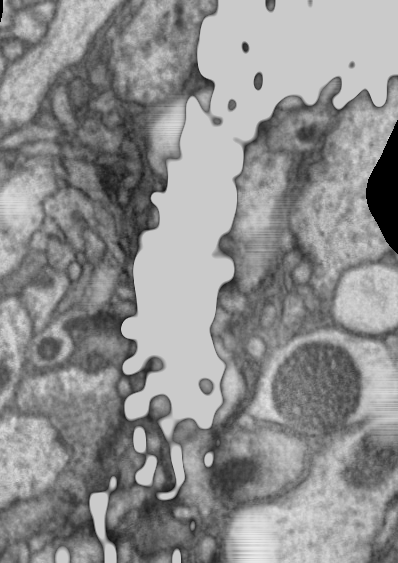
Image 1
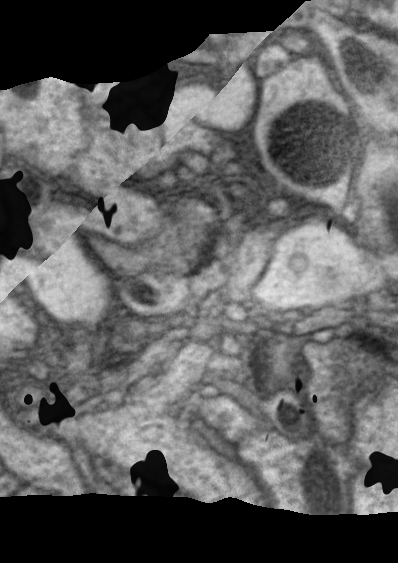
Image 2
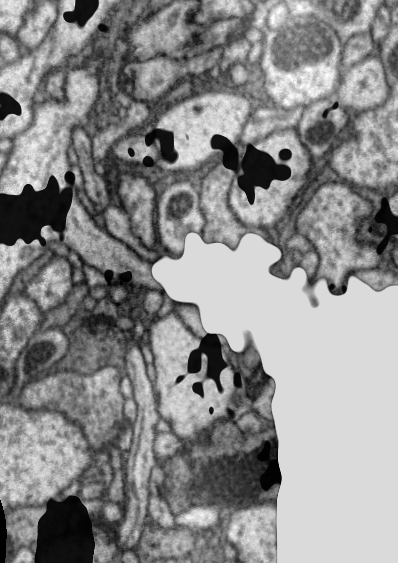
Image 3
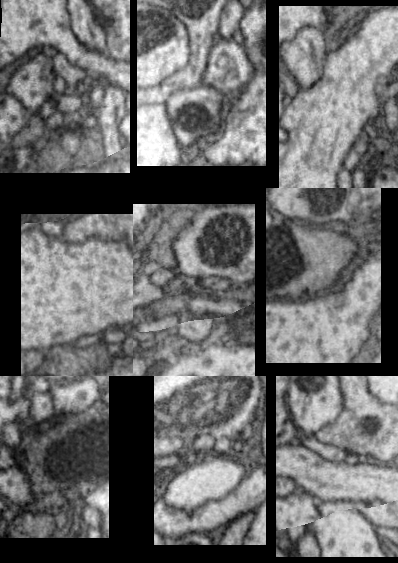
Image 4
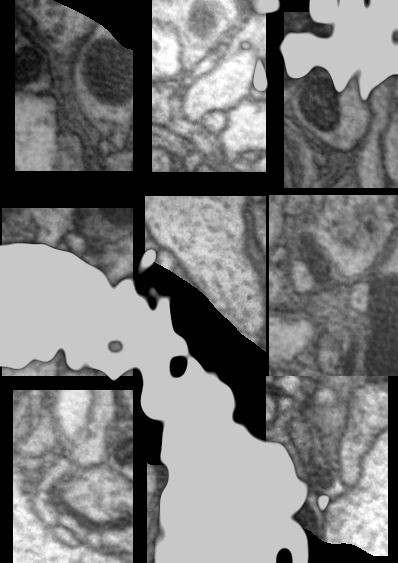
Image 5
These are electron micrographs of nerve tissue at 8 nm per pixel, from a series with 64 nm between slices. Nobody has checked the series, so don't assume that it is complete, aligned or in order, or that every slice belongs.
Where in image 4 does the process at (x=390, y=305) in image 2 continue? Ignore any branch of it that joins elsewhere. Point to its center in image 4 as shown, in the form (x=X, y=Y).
(x=42, y=407)

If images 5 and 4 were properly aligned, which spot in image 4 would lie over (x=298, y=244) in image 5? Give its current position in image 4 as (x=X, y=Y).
(x=158, y=358)

